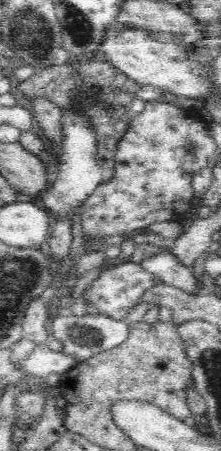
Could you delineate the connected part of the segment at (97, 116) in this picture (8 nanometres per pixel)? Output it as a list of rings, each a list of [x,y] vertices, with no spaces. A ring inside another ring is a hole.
[[[110,61],[88,62],[84,66],[68,66],[68,64],[54,64],[36,73],[25,82],[20,82],[17,89],[28,99],[36,95],[49,97],[56,105],[80,105],[83,111],[93,119],[99,135],[98,159],[102,166],[103,179],[110,181],[117,164],[117,149],[126,137],[132,120],[132,100],[136,99],[136,92],[141,85],[130,79],[119,67]]]

